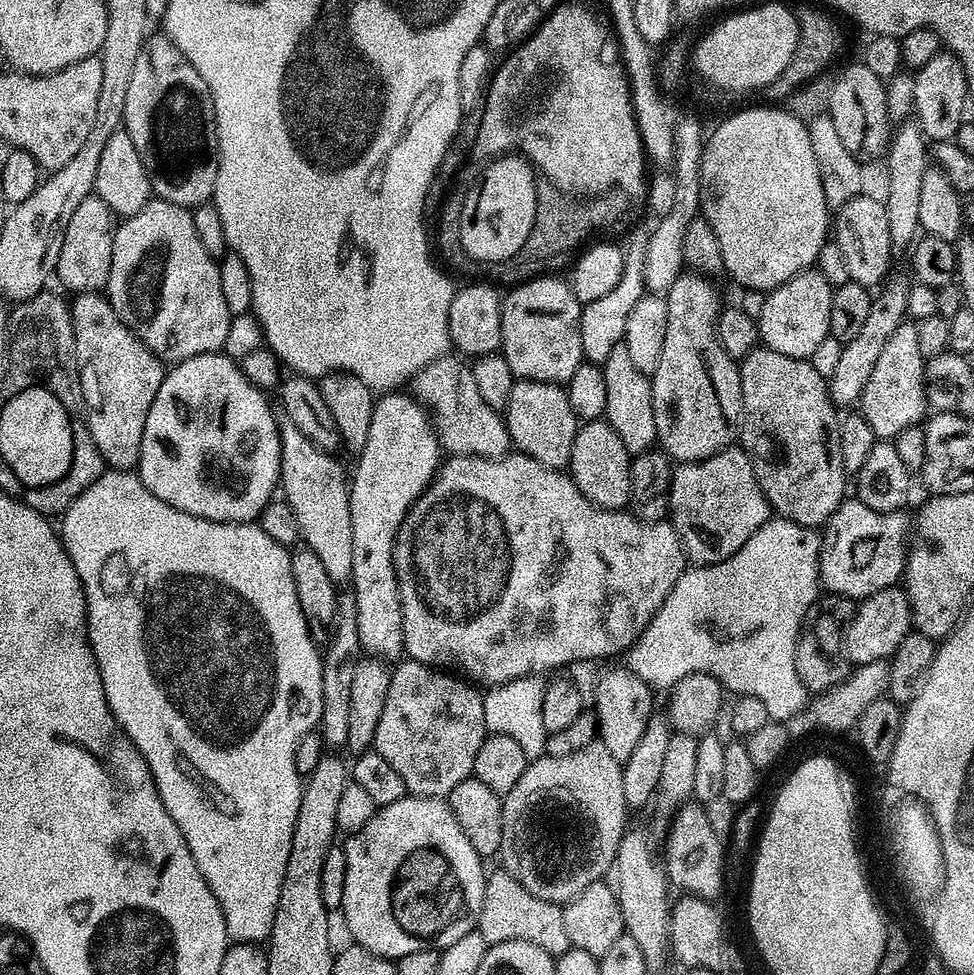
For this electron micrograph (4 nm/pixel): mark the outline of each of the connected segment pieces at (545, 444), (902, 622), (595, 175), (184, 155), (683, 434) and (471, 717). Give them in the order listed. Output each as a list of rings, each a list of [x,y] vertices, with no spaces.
[[[517,379],[502,415],[508,425],[512,448],[517,453],[534,458],[547,468],[567,469],[578,421],[568,401],[568,393],[561,385]]]
[[[893,586],[878,590],[878,594],[866,596],[855,605],[856,613],[852,621],[847,621],[842,632],[844,654],[853,665],[869,664],[885,658],[892,658],[896,651],[901,651],[909,632],[913,631],[912,607],[908,594],[903,587]]]
[[[557,3],[541,19],[527,39],[515,45],[505,55],[509,56],[501,64],[499,61],[498,67],[491,73],[488,82],[488,97],[482,114],[482,126],[478,126],[478,138],[474,142],[472,151],[492,152],[492,148],[496,148],[496,144],[512,144],[512,154],[519,154],[534,160],[540,171],[548,172],[548,176],[552,176],[552,180],[556,180],[556,184],[568,184],[568,188],[572,188],[572,184],[576,184],[576,188],[592,188],[592,192],[596,192],[596,188],[608,188],[608,184],[612,184],[612,188],[636,188],[636,184],[640,184],[640,180],[636,180],[636,176],[628,176],[628,164],[632,164],[632,152],[636,152],[636,140],[640,137],[640,127],[632,126],[632,123],[636,121],[636,114],[632,110],[632,94],[617,41],[610,35],[607,27],[604,29],[596,21],[595,14],[587,12],[582,5],[559,4]]]
[[[152,34],[144,41],[142,54],[138,54],[138,63],[134,65],[134,74],[130,77],[122,128],[130,142],[134,142],[134,150],[138,150],[142,158],[152,192],[159,199],[189,210],[213,199],[220,150],[216,143],[216,111],[212,105],[212,95],[206,82],[202,82],[202,74],[194,70],[192,63],[184,57],[184,52],[178,50],[176,43],[167,35]]]
[[[691,270],[685,271],[670,286],[666,294],[668,302],[668,313],[666,314],[666,342],[662,342],[662,358],[658,358],[658,366],[650,374],[652,381],[652,401],[654,402],[654,426],[656,427],[656,439],[659,447],[667,452],[669,457],[676,462],[695,462],[704,460],[708,456],[713,456],[716,452],[729,447],[737,439],[738,429],[740,427],[740,417],[742,409],[740,406],[740,369],[737,361],[730,358],[730,354],[720,344],[718,335],[718,321],[720,318],[720,309],[722,301],[716,297],[716,288],[711,279],[707,276],[701,276]]]
[[[411,658],[401,659],[391,673],[390,686],[386,690],[386,706],[382,706],[382,718],[378,718],[372,748],[382,754],[382,758],[394,766],[394,770],[398,770],[405,789],[411,795],[446,798],[450,790],[458,786],[458,782],[472,776],[478,746],[482,746],[486,735],[481,689],[451,671],[434,668]]]

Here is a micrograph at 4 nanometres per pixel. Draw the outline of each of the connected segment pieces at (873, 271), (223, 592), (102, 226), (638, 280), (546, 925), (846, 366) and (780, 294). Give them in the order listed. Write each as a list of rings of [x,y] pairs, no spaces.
[[[861,194],[850,198],[850,202],[835,209],[834,238],[838,246],[842,246],[842,254],[846,254],[846,266],[850,269],[851,283],[872,290],[885,283],[894,253],[890,242],[890,221],[886,218],[884,201],[877,197],[875,200],[868,195]]]
[[[105,471],[88,490],[73,501],[62,515],[59,523],[61,524],[58,524],[58,535],[64,542],[64,549],[68,551],[70,562],[74,562],[74,570],[78,570],[78,578],[84,588],[84,601],[88,611],[88,641],[92,647],[94,658],[98,662],[98,670],[102,674],[102,690],[106,694],[106,702],[110,706],[114,718],[119,722],[120,728],[132,739],[132,745],[140,751],[142,758],[148,764],[149,770],[152,771],[152,776],[156,780],[156,789],[170,814],[170,818],[174,818],[174,826],[178,826],[178,830],[182,830],[182,838],[186,838],[186,846],[190,846],[190,854],[194,854],[194,862],[204,876],[204,880],[210,886],[210,890],[222,910],[229,937],[241,944],[267,941],[268,935],[272,933],[274,914],[278,910],[278,894],[282,890],[282,878],[286,874],[286,862],[290,858],[290,842],[294,838],[294,822],[298,818],[298,806],[300,805],[302,791],[302,777],[294,766],[294,750],[298,750],[298,742],[302,742],[305,734],[313,731],[319,725],[320,715],[322,714],[322,652],[317,641],[312,639],[312,633],[308,630],[308,623],[302,614],[302,606],[298,606],[298,594],[294,590],[294,574],[290,570],[292,552],[285,545],[274,542],[274,538],[270,538],[270,534],[266,534],[255,523],[216,524],[213,520],[203,520],[197,516],[186,514],[182,510],[174,510],[174,506],[162,502],[162,498],[155,496],[144,485],[135,471]]]
[[[90,195],[78,202],[78,210],[70,214],[66,234],[62,238],[62,250],[58,250],[58,262],[54,273],[72,294],[99,293],[107,289],[110,278],[110,258],[114,254],[114,234],[118,217],[102,202],[98,195]]]
[[[632,232],[628,236],[628,248],[623,249],[624,276],[602,298],[594,298],[594,302],[583,305],[580,314],[580,337],[585,361],[603,365],[606,358],[610,358],[610,350],[621,343],[626,330],[626,318],[630,318],[630,310],[638,306],[638,302],[646,295],[644,287],[644,267],[646,266],[646,246],[648,245],[648,232]]]
[[[507,870],[489,871],[484,881],[482,906],[478,930],[482,938],[486,938],[489,946],[502,942],[530,942],[534,946],[542,946],[553,958],[567,952],[572,947],[570,934],[566,934],[566,918],[564,909],[553,900],[538,898],[538,894],[530,894],[520,880],[516,880]]]
[[[894,276],[873,295],[870,314],[862,325],[858,338],[843,345],[834,374],[828,380],[828,392],[833,402],[836,403],[837,409],[848,410],[859,405],[862,390],[866,390],[866,382],[870,378],[870,373],[874,370],[878,357],[882,355],[882,350],[886,347],[886,338],[890,338],[890,334],[894,334],[894,330],[898,330],[898,326],[905,323],[907,316],[904,315],[909,315],[910,309],[906,306],[906,300],[910,295],[910,289],[904,285],[902,277]]]
[[[815,270],[799,272],[782,286],[771,289],[766,295],[766,306],[758,321],[763,347],[778,350],[786,358],[809,359],[822,340],[830,334],[830,302],[833,287]]]

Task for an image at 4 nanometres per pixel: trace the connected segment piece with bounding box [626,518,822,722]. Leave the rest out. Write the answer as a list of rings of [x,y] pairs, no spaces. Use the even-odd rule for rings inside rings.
[[[770,518],[758,530],[754,530],[754,534],[748,539],[746,546],[742,546],[742,550],[738,550],[738,554],[734,554],[717,564],[685,567],[684,572],[678,578],[678,582],[674,582],[670,594],[666,594],[662,606],[656,611],[654,618],[646,626],[644,633],[628,649],[626,653],[626,659],[628,659],[626,660],[626,667],[634,674],[638,674],[638,678],[642,678],[654,690],[659,690],[659,688],[664,688],[663,690],[671,689],[682,678],[686,678],[686,674],[710,674],[731,695],[761,699],[765,703],[766,712],[771,721],[791,721],[790,718],[800,713],[804,706],[806,708],[810,700],[810,694],[798,676],[798,666],[794,666],[794,654],[796,653],[796,643],[800,637],[804,618],[808,615],[808,611],[816,603],[822,592],[822,585],[820,583],[821,539],[821,533],[815,528],[807,528],[793,520]]]

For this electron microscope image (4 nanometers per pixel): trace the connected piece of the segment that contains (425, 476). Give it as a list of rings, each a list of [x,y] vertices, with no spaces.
[[[397,390],[381,395],[376,400],[376,409],[372,415],[370,422],[370,434],[366,438],[366,446],[358,453],[360,460],[356,464],[356,473],[351,473],[350,487],[348,489],[348,501],[350,502],[350,526],[354,530],[354,566],[352,567],[352,579],[350,581],[350,591],[356,598],[358,606],[358,638],[360,639],[361,649],[369,657],[382,660],[385,662],[396,662],[405,655],[404,651],[404,619],[402,618],[402,602],[400,601],[400,591],[398,590],[398,578],[394,570],[394,558],[392,551],[396,545],[396,535],[402,526],[402,522],[406,518],[406,514],[412,509],[412,504],[424,493],[424,489],[432,483],[433,476],[436,475],[442,463],[442,449],[440,447],[440,439],[436,436],[436,429],[430,419],[429,413],[423,404],[411,395],[405,394],[403,391]]]

